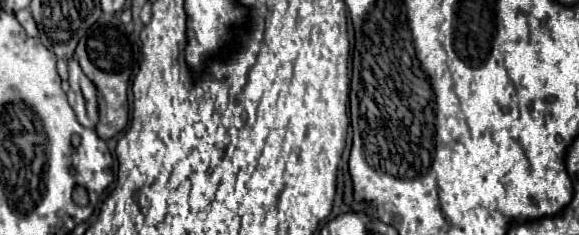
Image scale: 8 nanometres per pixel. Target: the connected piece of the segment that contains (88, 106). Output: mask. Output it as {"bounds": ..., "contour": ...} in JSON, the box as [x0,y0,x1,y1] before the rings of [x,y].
{"bounds":[67,57,97,129],"contour":[[[75,57],[69,59],[67,63],[69,63],[69,85],[71,85],[67,91],[69,105],[73,107],[77,121],[83,127],[93,129],[97,123],[97,89],[81,71],[81,65],[77,63]]]}

